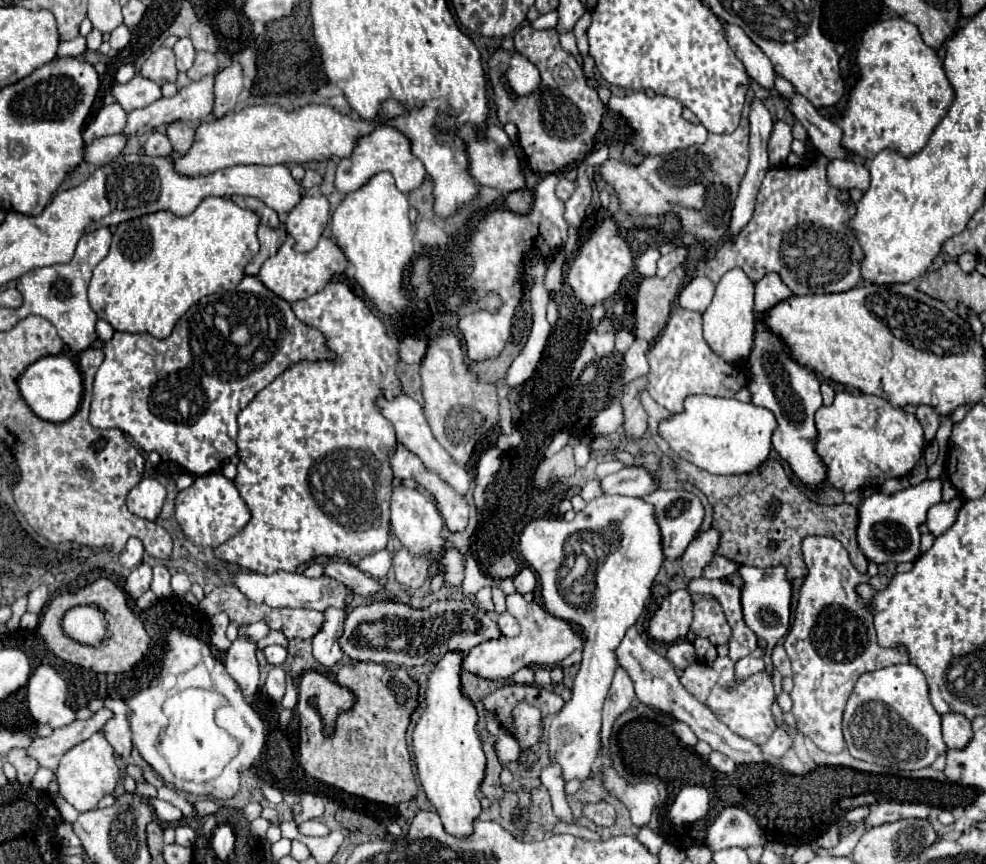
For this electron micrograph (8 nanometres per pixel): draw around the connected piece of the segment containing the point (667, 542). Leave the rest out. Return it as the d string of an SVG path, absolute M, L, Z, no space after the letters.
M656 490L652 494L646 494L644 500L654 506L660 536L662 536L664 558L666 560L680 558L684 554L686 546L692 542L692 538L700 530L700 524L702 524L702 518L704 518L704 508L702 508L700 500L694 494L686 492L686 490Z

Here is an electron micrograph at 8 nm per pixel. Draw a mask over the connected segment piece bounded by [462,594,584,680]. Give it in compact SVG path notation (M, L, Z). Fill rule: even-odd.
M514 594L514 596L506 596L506 609L522 623L520 636L482 642L480 646L472 648L464 656L462 670L472 672L472 674L486 678L486 680L504 680L504 678L510 678L514 672L518 672L520 668L524 668L528 664L550 666L550 664L564 660L574 650L584 648L584 638L578 636L566 620L548 614L536 602L526 602L520 594Z

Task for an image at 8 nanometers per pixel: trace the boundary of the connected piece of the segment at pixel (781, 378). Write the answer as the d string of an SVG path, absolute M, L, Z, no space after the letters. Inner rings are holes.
M766 274L758 284L756 284L756 294L754 294L754 346L746 362L748 370L748 390L752 394L752 404L768 408L776 420L778 428L774 430L772 436L772 446L774 450L790 464L792 472L810 488L816 488L822 484L824 478L824 464L820 458L816 458L816 452L812 450L812 442L816 440L816 428L814 428L814 414L822 406L822 396L820 396L820 380L814 370L800 366L792 354L788 344L774 334L766 324L768 310L780 304L782 300L788 300L792 292L788 286L782 284L778 274Z

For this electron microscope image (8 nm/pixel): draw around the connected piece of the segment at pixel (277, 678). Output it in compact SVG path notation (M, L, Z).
M274 666L274 668L268 672L264 690L266 690L266 694L268 694L274 702L280 702L280 700L282 700L282 696L284 696L284 670L282 670L280 666Z

